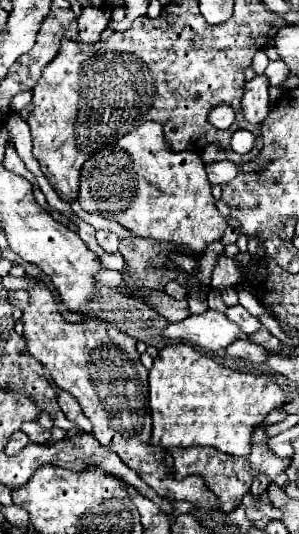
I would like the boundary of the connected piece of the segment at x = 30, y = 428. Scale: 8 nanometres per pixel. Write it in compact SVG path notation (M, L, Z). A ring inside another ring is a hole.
M28 422L22 426L22 432L28 434L30 442L36 442L36 444L48 444L48 438L50 438L50 430L42 428L38 422Z

